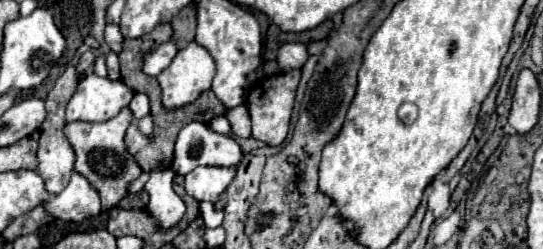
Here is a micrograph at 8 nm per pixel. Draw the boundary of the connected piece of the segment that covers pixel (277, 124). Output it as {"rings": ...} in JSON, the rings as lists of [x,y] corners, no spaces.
{"rings":[[[290,71],[290,73],[268,77],[260,81],[256,87],[252,87],[248,95],[248,111],[250,111],[250,117],[254,115],[254,123],[252,123],[254,139],[264,141],[268,145],[280,145],[286,139],[298,83],[300,83],[300,71]]]}

